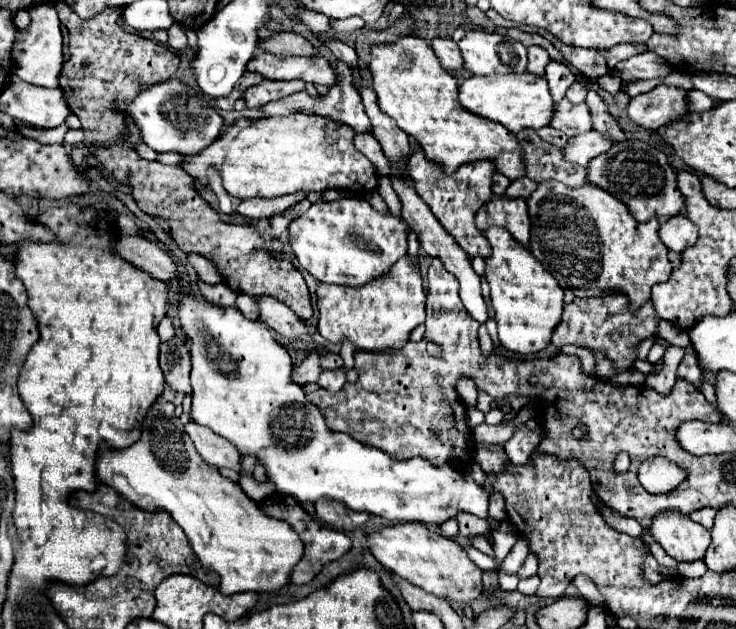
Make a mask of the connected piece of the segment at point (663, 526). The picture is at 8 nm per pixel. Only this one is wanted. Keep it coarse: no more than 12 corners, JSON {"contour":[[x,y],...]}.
{"contour":[[661,513],[651,537],[679,563],[705,557],[711,533]]}

